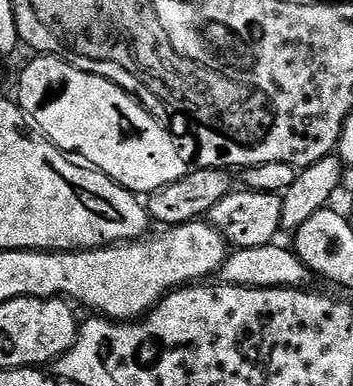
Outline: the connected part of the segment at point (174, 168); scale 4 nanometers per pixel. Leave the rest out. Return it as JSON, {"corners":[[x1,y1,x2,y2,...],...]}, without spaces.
{"corners":[[40,54,32,59,36,60,30,61,20,76,18,103,29,121,61,152,75,154,85,165,95,168,97,172,104,172,123,188,137,194,158,192,178,182,189,172,190,164,184,161,179,146,164,129,167,127,114,82,78,70,59,56]]}

